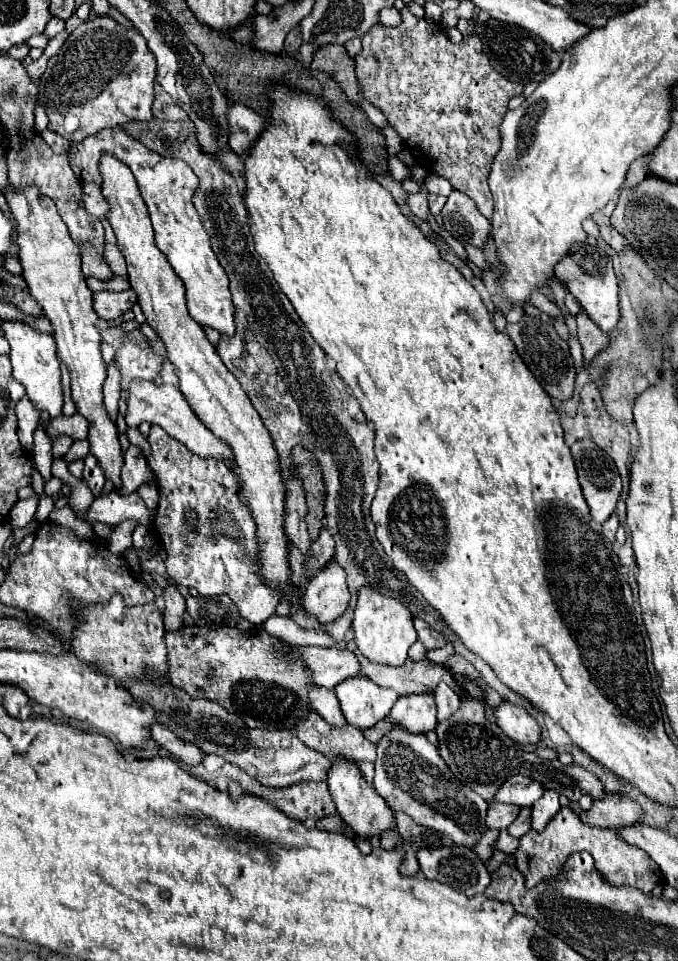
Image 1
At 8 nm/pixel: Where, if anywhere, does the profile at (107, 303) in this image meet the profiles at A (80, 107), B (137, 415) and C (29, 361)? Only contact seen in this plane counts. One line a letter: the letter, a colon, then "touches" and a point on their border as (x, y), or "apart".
A: apart
B: apart
C: apart

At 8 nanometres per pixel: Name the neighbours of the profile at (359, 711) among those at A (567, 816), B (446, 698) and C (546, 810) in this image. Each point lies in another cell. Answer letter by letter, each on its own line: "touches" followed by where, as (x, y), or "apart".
A: apart
B: apart
C: apart

